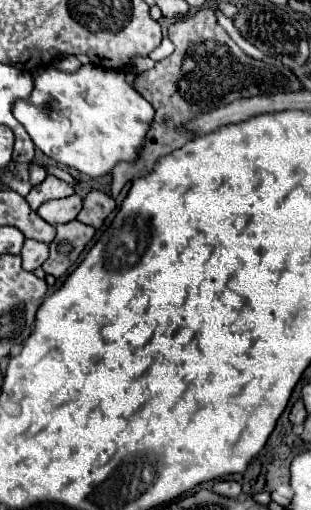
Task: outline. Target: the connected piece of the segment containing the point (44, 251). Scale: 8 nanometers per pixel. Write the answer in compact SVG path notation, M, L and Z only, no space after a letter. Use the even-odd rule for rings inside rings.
M25 240L23 250L21 250L21 258L23 258L23 268L33 272L49 258L49 246L35 242L35 240Z

